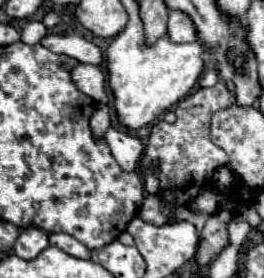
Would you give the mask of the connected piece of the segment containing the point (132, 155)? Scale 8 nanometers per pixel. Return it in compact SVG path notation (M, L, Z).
M110 127L104 133L104 137L106 137L110 151L112 151L114 159L118 161L118 165L124 171L134 171L144 153L144 145L142 145L140 137L128 129L116 129L116 127Z

